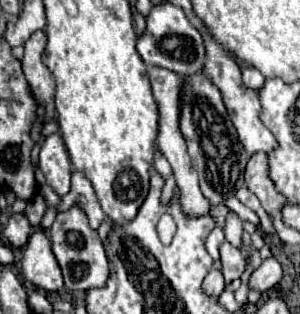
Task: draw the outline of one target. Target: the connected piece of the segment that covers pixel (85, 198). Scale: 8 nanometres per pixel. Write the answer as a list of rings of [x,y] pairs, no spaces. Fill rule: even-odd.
[[[73,171],[71,175],[70,192],[61,198],[61,202],[57,204],[57,212],[65,212],[71,206],[79,206],[87,218],[89,218],[89,226],[93,230],[99,228],[99,224],[105,220],[105,214],[97,202],[97,196],[93,192],[91,182],[80,172]]]

